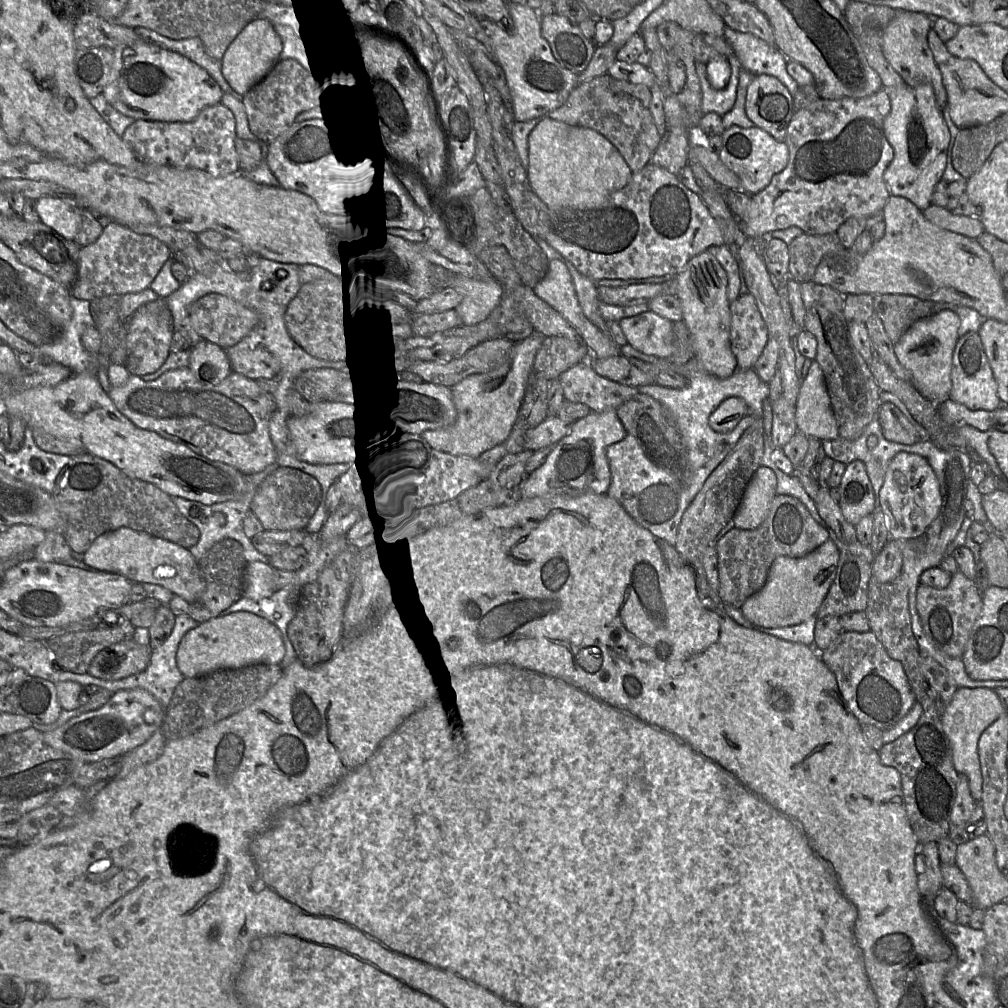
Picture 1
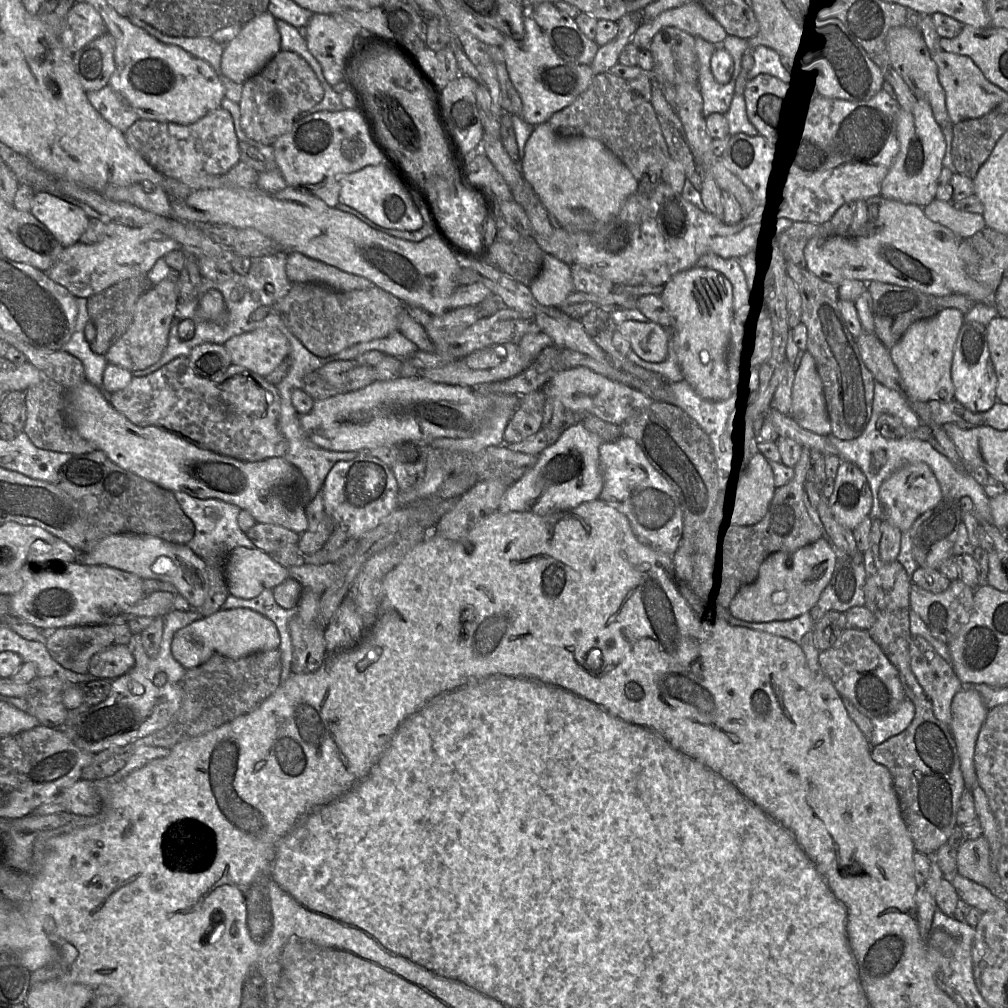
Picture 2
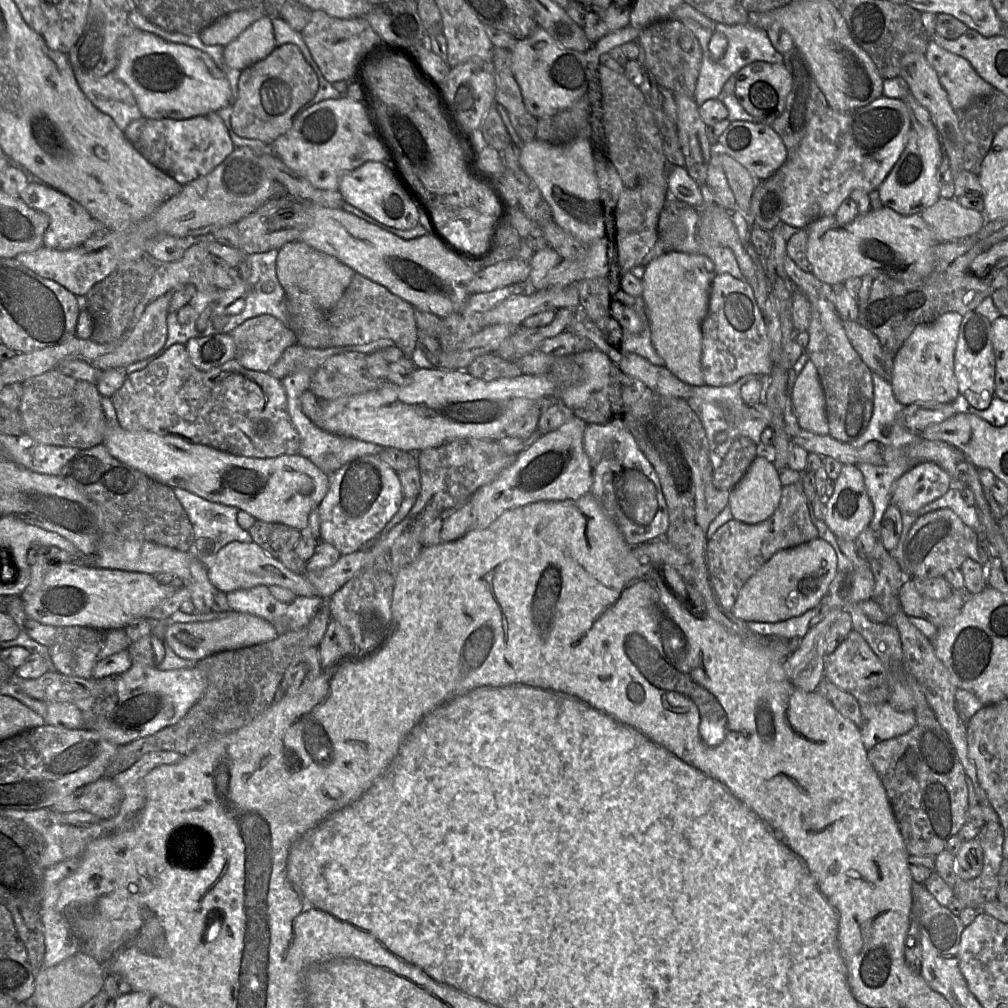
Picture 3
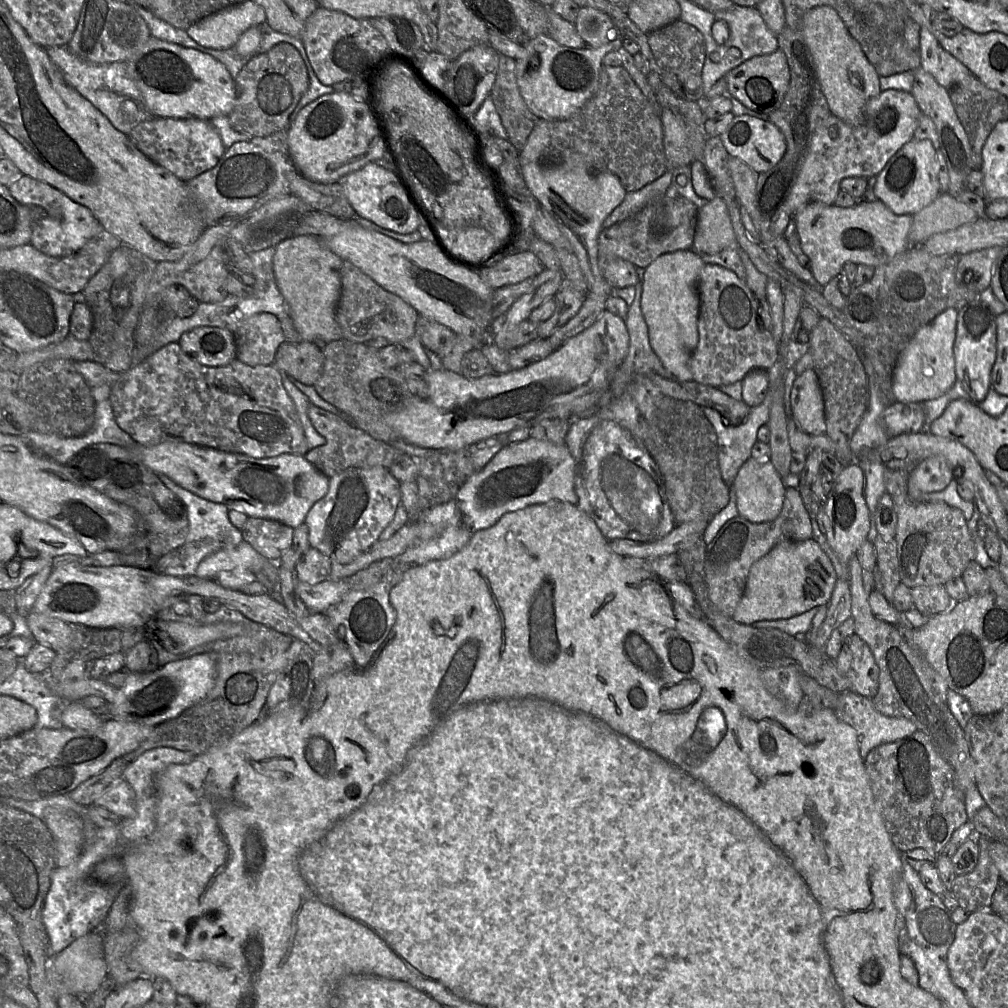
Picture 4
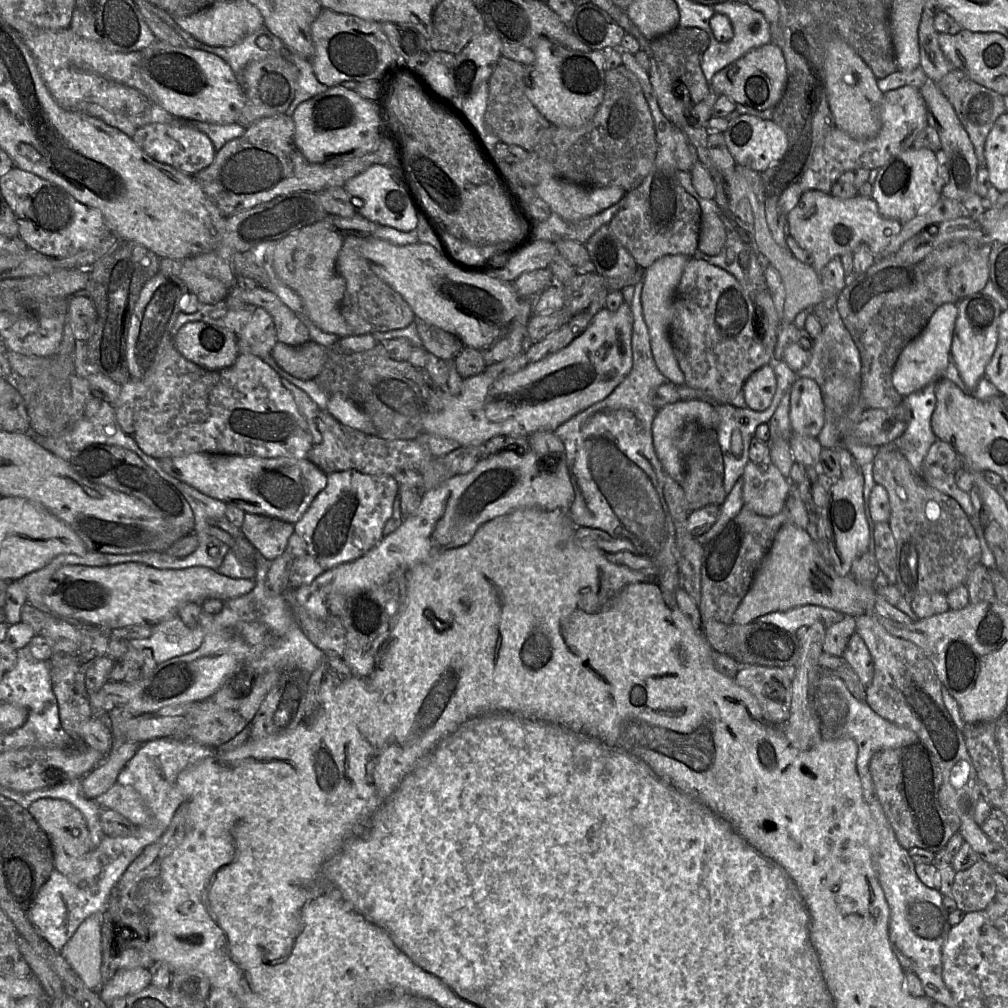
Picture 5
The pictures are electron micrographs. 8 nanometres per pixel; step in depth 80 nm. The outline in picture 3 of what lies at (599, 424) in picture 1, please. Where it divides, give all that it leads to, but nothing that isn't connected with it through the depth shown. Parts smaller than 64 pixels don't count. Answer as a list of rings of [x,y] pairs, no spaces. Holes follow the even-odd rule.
[[[576,410],[577,417],[571,419],[557,431],[544,435],[528,448],[516,455],[513,463],[504,469],[492,482],[480,488],[471,497],[474,510],[474,527],[486,528],[505,511],[536,502],[576,500],[590,494],[593,485],[593,472],[588,456],[583,447],[583,434],[587,424],[602,424],[611,418],[599,416],[598,413]]]

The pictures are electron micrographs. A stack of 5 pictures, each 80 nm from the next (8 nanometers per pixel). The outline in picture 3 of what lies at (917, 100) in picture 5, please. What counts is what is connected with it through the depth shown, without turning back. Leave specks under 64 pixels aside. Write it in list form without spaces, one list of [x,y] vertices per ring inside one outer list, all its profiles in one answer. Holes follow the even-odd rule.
[[[884,95],[852,111],[840,112],[828,106],[815,114],[795,154],[772,175],[782,195],[780,220],[798,229],[807,228],[818,218],[834,216],[853,190],[861,189],[867,193],[877,190],[903,152],[911,128],[904,100]]]

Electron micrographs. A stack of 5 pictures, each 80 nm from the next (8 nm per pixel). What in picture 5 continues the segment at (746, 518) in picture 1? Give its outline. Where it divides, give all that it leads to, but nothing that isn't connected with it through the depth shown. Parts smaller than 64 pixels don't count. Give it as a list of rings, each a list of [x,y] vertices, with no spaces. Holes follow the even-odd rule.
[[[748,461],[742,474],[742,480],[744,507],[766,517],[772,517],[781,512],[791,489],[791,484],[788,478],[785,478],[771,461],[759,464]]]

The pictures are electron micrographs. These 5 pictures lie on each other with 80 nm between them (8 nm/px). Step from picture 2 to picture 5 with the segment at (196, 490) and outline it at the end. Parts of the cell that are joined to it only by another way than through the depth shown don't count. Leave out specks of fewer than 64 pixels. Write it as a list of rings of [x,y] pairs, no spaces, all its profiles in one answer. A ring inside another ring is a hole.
[[[199,452],[158,460],[165,472],[211,498],[234,504],[246,513],[269,516],[292,524],[301,519],[327,484],[327,474],[308,459]]]

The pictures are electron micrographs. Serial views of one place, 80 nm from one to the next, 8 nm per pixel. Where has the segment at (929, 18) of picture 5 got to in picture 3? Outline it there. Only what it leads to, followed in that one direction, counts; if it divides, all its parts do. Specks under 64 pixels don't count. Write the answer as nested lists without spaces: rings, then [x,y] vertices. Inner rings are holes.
[[[929,39],[925,56],[937,72],[956,112],[966,108],[974,99],[996,90],[978,75],[968,60],[941,48],[933,39]]]

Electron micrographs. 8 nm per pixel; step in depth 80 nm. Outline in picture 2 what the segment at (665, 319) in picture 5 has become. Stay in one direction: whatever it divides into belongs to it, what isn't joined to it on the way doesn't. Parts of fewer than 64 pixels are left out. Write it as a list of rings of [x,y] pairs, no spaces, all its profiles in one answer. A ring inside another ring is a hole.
[[[697,263],[686,270],[674,274],[663,286],[662,298],[673,319],[675,331],[675,351],[683,379],[693,386],[703,397],[722,401],[735,392],[728,391],[724,384],[727,379],[726,350],[729,337],[729,311],[732,303],[732,285],[727,276],[717,269],[698,266]]]

